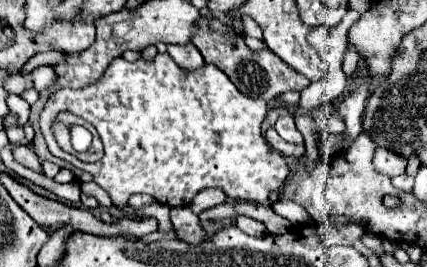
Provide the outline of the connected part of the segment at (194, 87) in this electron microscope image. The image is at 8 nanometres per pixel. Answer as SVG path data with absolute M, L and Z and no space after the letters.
M158 53L152 61L144 61L140 57L136 63L128 63L126 59L116 57L96 83L80 91L58 89L48 97L40 113L42 135L44 127L46 133L50 133L52 117L56 117L60 111L80 115L96 127L104 143L104 157L96 163L82 163L66 153L60 153L58 145L48 145L48 149L54 157L94 175L94 183L98 183L110 195L114 205L126 205L130 195L146 193L168 207L186 207L196 197L196 193L206 187L220 187L230 199L250 199L264 205L290 175L286 159L268 147L260 131L260 125L266 117L266 101L240 95L234 83L210 63L204 63L196 71L184 71L166 53Z

